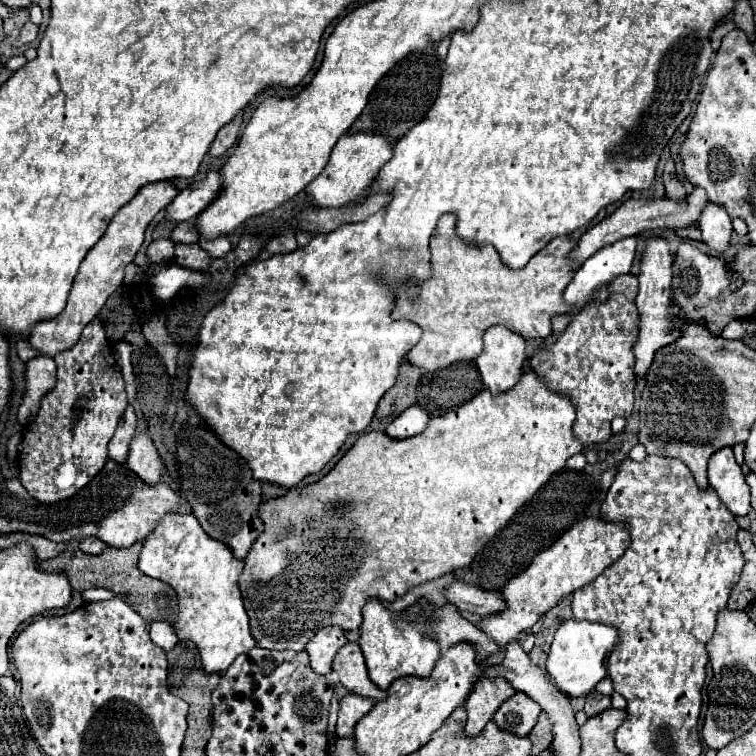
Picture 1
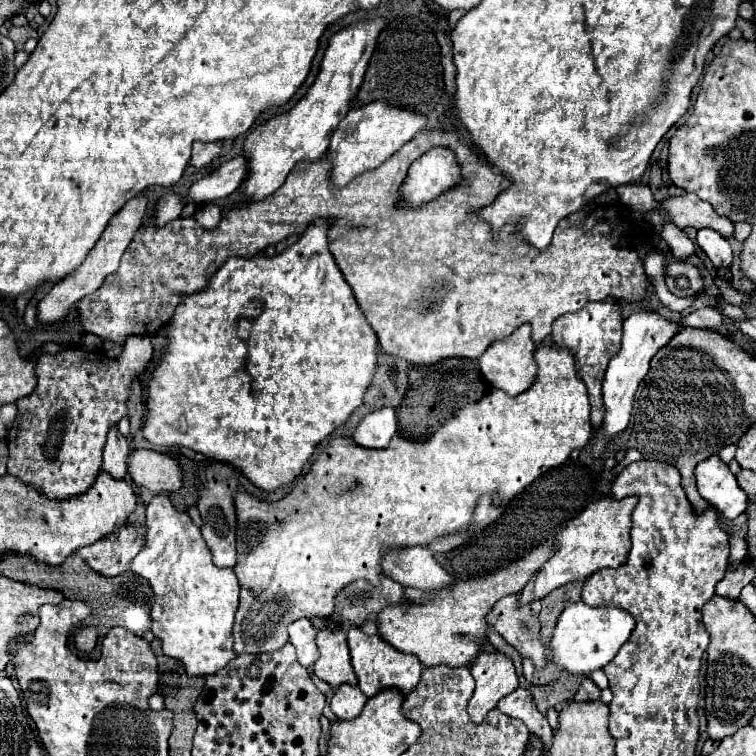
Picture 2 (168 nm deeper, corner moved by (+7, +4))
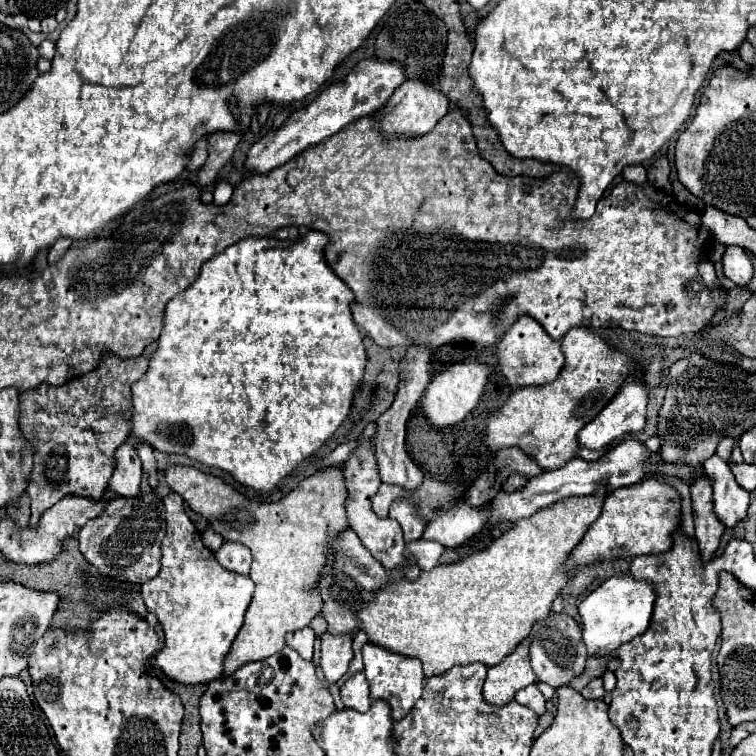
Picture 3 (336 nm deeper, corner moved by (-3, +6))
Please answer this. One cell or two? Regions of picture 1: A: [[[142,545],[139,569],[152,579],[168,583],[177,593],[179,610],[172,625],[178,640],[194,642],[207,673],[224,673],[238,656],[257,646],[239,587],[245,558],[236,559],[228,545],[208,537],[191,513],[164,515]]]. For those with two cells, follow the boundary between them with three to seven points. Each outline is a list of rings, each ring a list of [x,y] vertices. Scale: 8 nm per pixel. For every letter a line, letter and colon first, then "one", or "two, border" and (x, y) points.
A: one

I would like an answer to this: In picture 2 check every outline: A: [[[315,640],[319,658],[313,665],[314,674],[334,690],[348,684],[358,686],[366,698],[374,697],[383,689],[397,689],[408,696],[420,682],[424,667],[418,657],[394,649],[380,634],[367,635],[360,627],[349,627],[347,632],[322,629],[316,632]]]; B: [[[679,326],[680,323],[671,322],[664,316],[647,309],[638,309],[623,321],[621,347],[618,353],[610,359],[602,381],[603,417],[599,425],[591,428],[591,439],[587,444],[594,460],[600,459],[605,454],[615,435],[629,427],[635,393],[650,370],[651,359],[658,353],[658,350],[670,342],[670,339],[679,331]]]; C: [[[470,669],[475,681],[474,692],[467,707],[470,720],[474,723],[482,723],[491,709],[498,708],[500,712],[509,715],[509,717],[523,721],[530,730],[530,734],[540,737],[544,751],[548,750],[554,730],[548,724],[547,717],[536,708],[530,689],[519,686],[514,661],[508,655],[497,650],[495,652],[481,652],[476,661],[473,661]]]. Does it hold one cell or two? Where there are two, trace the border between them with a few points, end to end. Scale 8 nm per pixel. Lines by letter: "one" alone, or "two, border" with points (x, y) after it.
A: two, border (347, 632), (346, 641), (349, 648), (349, 660), (358, 685)
B: one
C: two, border (519, 686), (507, 694), (496, 705), (497, 707)

